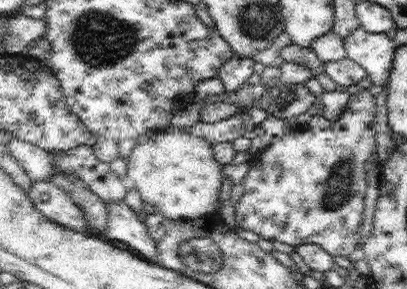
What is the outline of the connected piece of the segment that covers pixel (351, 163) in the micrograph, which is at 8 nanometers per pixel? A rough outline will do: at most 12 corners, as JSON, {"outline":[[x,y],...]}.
{"outline":[[376,92],[258,152],[237,227],[361,254]]}

